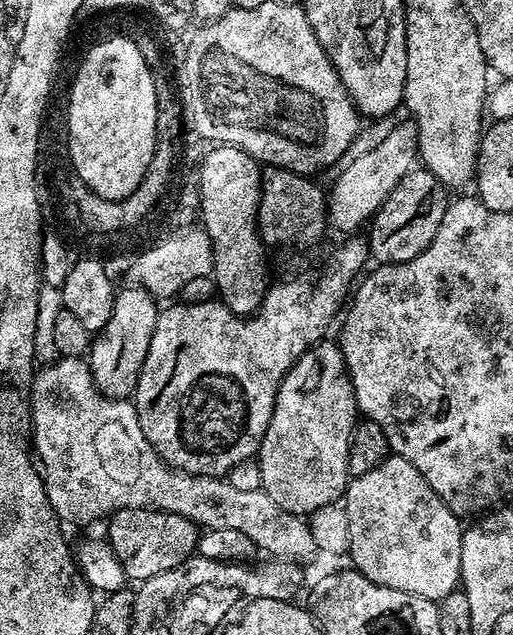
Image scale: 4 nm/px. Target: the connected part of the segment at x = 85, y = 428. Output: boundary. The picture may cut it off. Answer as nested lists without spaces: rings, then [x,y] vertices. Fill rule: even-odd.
[[[62,357],[47,362],[41,369],[40,377],[44,380],[48,405],[52,409],[48,413],[48,420],[34,429],[33,450],[40,464],[48,501],[63,524],[90,523],[93,519],[105,520],[115,511],[150,507],[154,511],[176,513],[197,523],[202,529],[236,529],[236,533],[244,533],[244,537],[248,537],[248,541],[252,541],[259,552],[267,551],[270,554],[267,556],[278,561],[303,561],[310,554],[315,554],[307,520],[280,509],[266,491],[239,490],[218,477],[187,475],[167,467],[144,437],[133,402],[122,397],[107,397],[97,391],[90,377],[89,366],[81,358]]]

